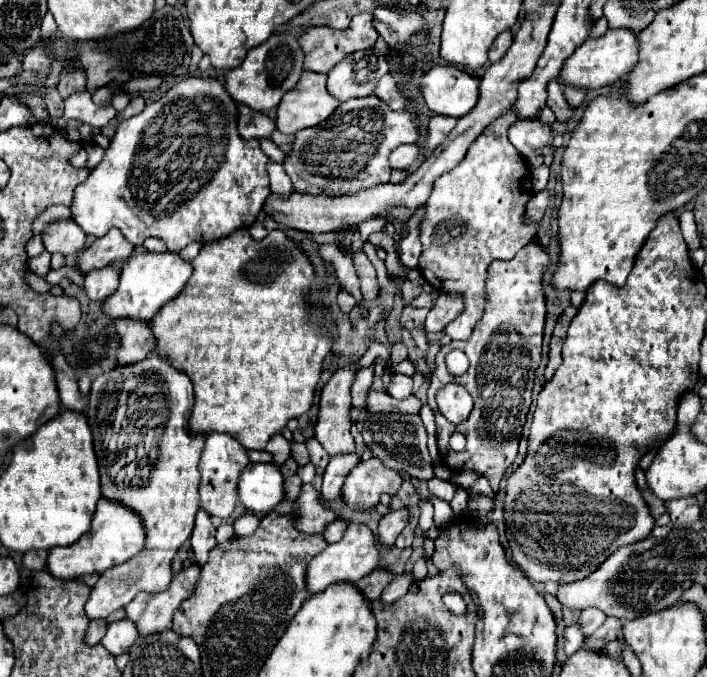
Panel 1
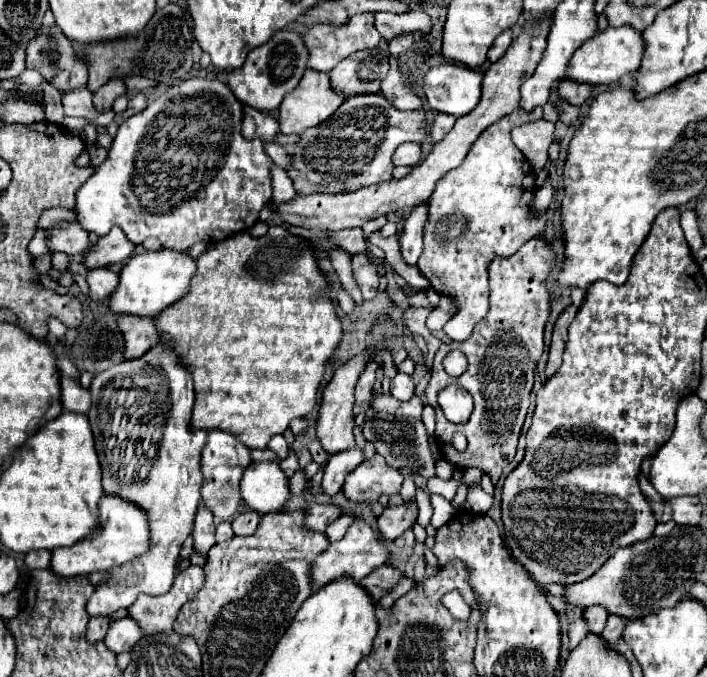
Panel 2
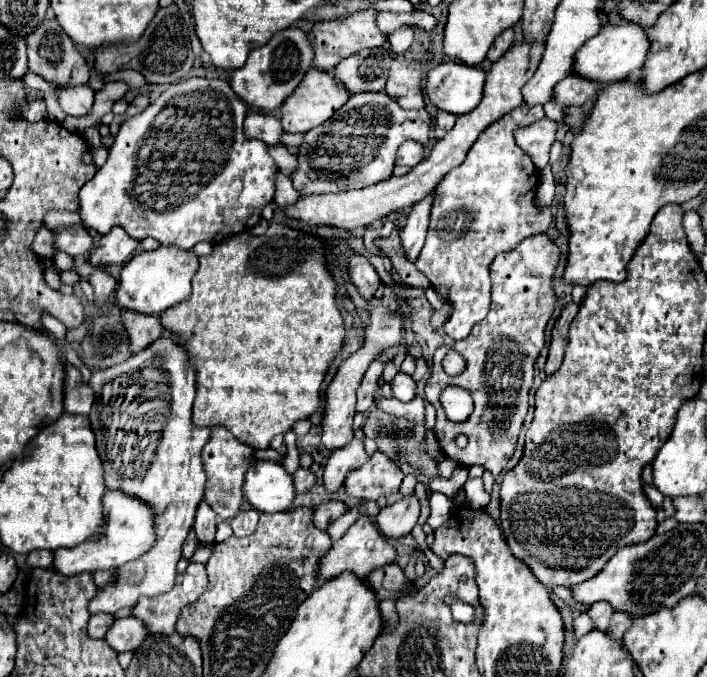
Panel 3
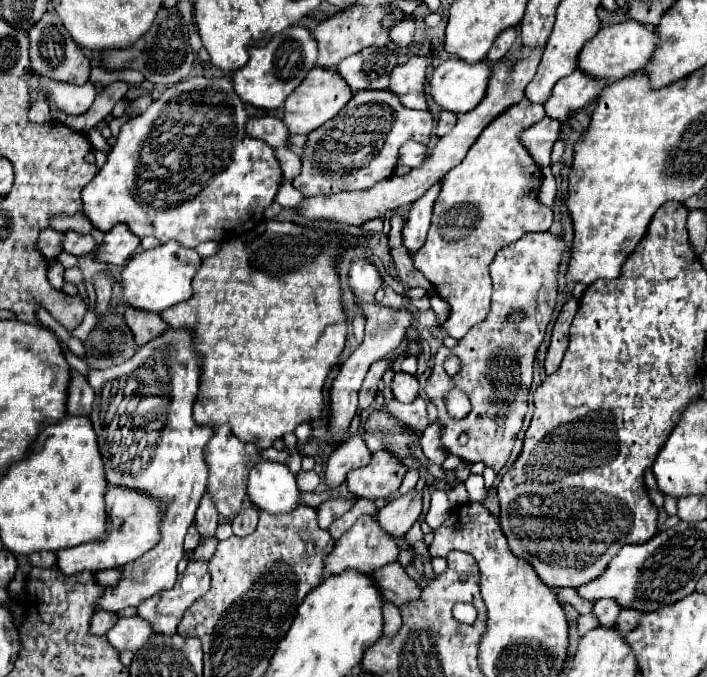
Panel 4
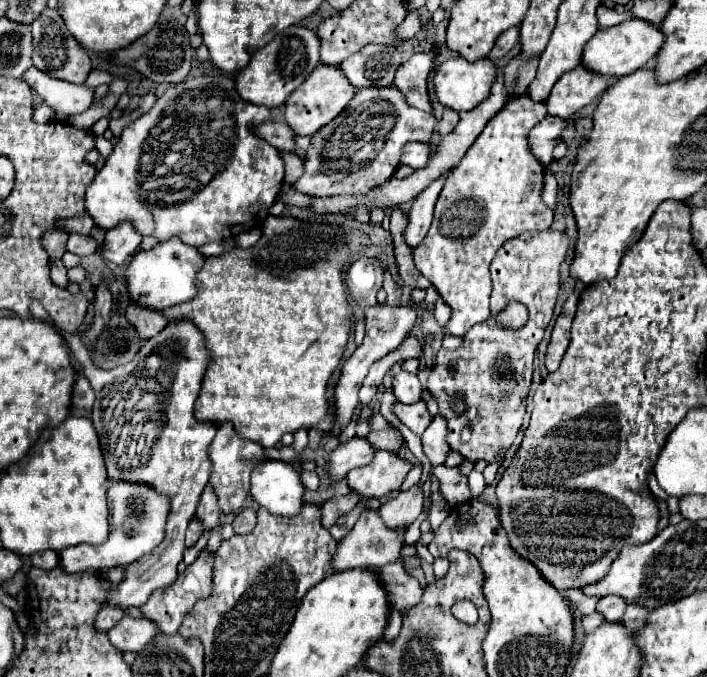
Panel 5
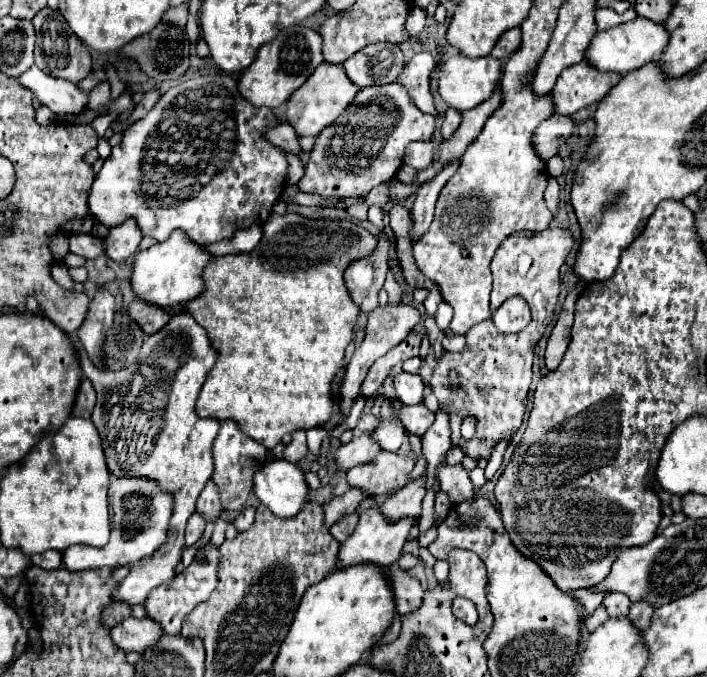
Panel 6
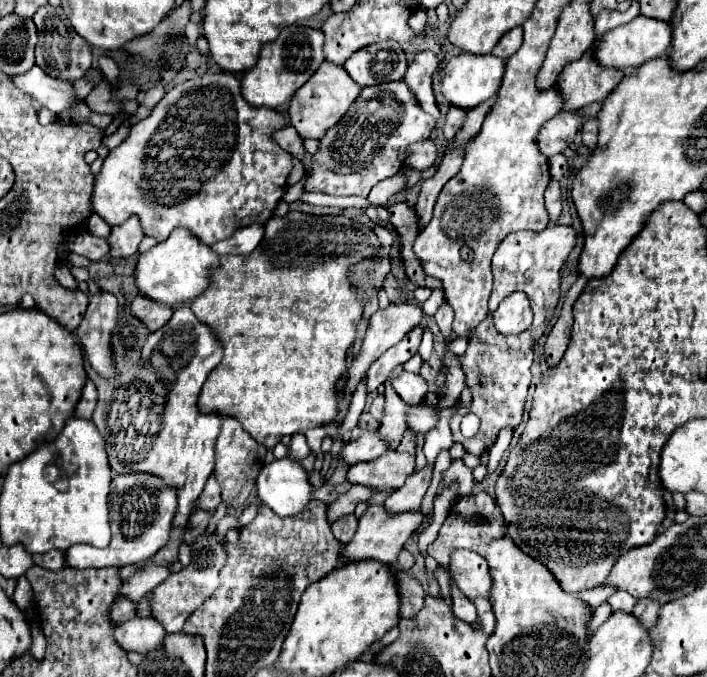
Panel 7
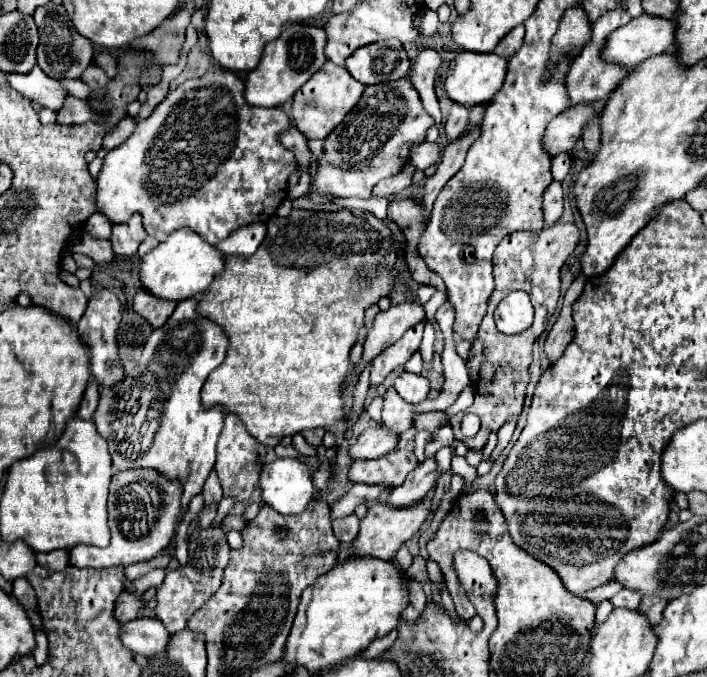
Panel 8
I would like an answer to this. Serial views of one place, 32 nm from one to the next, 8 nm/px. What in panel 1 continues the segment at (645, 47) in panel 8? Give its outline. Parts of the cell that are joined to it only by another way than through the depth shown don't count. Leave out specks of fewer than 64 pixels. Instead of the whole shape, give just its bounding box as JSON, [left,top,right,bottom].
[560,28,638,88]

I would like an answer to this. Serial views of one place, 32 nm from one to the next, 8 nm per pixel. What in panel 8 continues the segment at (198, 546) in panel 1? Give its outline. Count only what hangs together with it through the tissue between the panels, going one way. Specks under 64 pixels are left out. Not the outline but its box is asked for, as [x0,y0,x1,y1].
[202,470,222,504]

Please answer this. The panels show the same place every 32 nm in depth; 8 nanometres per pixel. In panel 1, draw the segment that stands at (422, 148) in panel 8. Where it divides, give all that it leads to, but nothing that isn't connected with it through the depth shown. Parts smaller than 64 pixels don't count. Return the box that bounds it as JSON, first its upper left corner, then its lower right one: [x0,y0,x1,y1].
[390,144,420,168]

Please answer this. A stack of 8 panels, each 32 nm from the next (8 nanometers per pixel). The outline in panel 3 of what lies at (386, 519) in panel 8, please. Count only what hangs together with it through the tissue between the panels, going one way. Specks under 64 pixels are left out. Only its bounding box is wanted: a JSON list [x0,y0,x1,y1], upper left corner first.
[320,516,396,580]

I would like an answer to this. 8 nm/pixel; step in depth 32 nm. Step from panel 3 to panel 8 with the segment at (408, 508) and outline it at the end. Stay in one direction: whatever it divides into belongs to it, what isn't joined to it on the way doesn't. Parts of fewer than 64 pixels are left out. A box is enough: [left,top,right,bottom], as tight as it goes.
[388,458,438,508]

